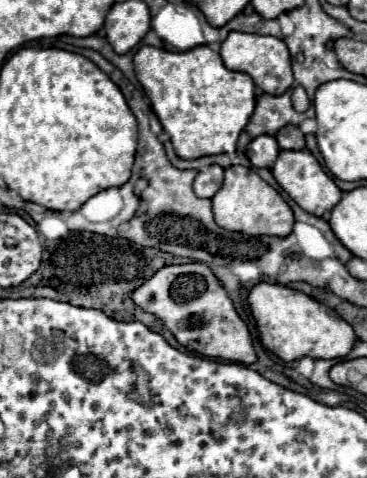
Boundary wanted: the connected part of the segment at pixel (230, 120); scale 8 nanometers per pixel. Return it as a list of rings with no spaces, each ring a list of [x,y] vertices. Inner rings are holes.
[[[142,46],[134,54],[134,72],[180,158],[194,160],[236,150],[238,136],[248,124],[256,100],[254,80],[248,74],[228,70],[220,54],[208,46],[188,52]]]

